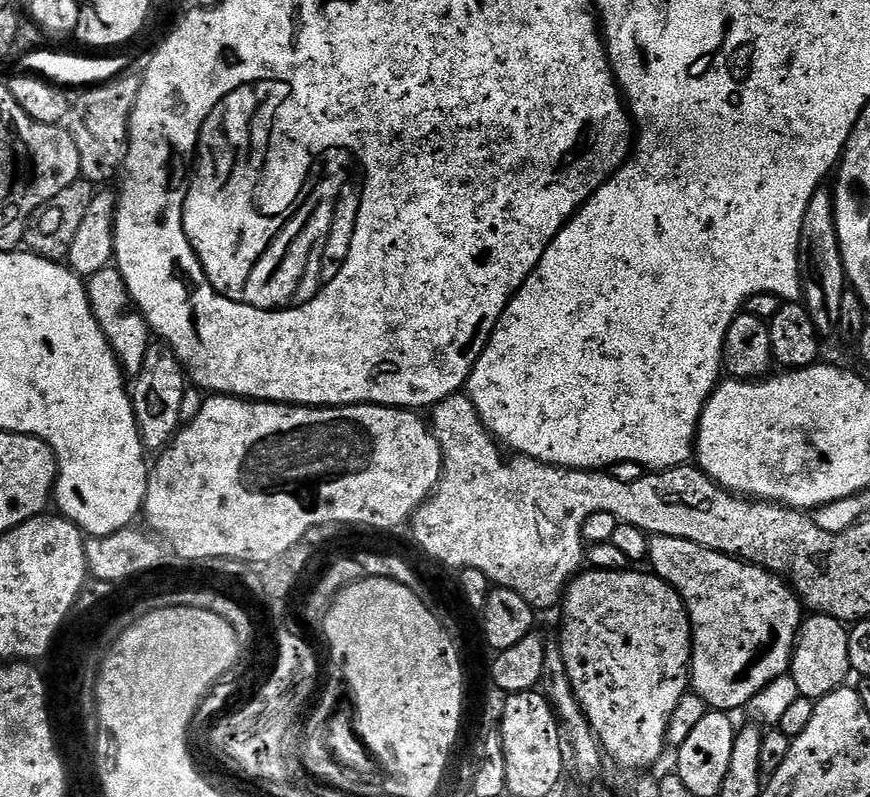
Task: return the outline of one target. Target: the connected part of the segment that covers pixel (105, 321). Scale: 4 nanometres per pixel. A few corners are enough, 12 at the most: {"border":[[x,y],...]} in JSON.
{"border":[[114,266],[87,277],[90,310],[135,378],[154,333]]}

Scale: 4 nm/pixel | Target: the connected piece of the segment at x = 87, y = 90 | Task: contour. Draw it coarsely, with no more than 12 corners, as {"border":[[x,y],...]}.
{"border":[[124,72],[71,101],[66,131],[93,186],[128,154],[141,73]]}

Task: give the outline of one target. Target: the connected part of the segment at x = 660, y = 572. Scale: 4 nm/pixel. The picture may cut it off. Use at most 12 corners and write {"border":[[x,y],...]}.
{"border":[[649,539],[692,624],[690,688],[747,709],[789,675],[802,623],[781,577]]}

